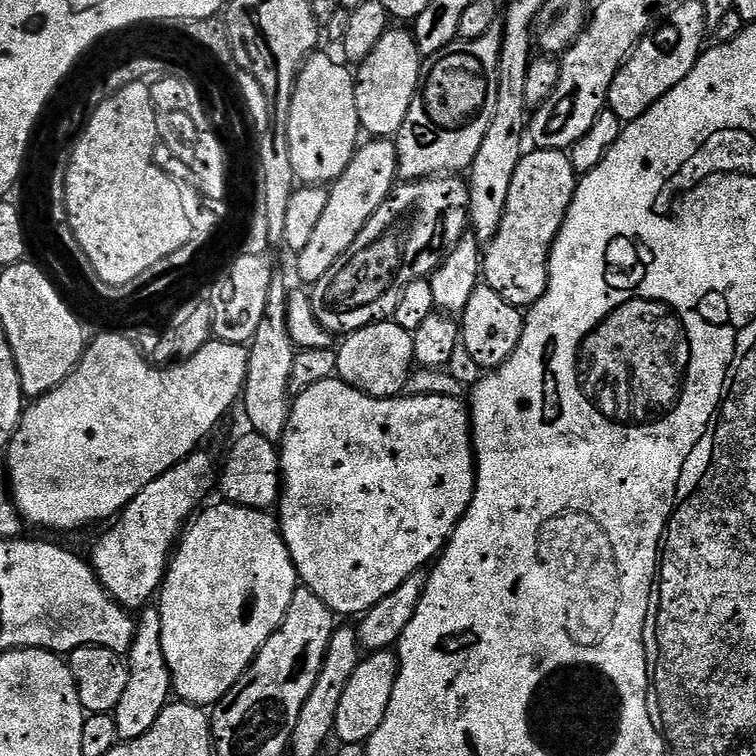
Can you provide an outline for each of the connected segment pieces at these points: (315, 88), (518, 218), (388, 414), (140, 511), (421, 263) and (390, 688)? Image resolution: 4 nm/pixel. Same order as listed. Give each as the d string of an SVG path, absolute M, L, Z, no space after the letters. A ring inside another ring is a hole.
M320 55L305 60L290 102L290 166L294 166L297 181L304 186L331 185L350 166L350 158L362 140L353 69L332 56Z
M536 148L521 155L518 170L510 181L506 210L498 234L483 249L482 280L506 302L521 310L531 308L548 285L548 255L566 210L574 198L578 177L567 151L559 148Z
M333 378L310 386L301 396L291 401L284 437L278 441L280 453L280 498L278 501L278 523L280 533L290 550L290 558L296 567L299 583L314 590L322 602L337 617L359 617L386 594L394 594L410 574L427 569L443 552L458 522L466 514L476 489L476 454L472 451L472 417L463 399L455 396L413 396L401 394L384 399L368 396L346 381Z
M204 451L191 452L182 462L166 470L166 474L154 478L115 517L113 528L93 546L90 563L96 577L123 608L143 609L151 601L148 599L159 593L186 525L205 503L208 491L217 487L217 461L215 464L211 454Z
M459 175L401 183L374 210L374 218L362 226L354 246L311 289L318 322L333 334L351 334L368 324L395 317L402 290L410 282L428 278L438 270L469 228L468 186Z
M385 650L365 655L360 665L354 670L350 677L350 683L342 693L342 703L338 706L338 718L336 719L335 739L340 744L362 744L367 745L368 739L382 726L382 718L386 718L386 706L390 706L390 696L394 694L394 684L398 682L400 670L400 658L395 651Z

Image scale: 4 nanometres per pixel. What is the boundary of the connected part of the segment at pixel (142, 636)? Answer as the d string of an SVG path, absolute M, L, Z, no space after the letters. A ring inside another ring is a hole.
M145 607L138 616L136 636L132 640L131 650L126 654L128 680L126 691L113 712L118 726L119 741L133 741L140 738L154 726L158 716L170 702L172 696L172 675L166 666L165 654L162 652L162 626L159 609Z

